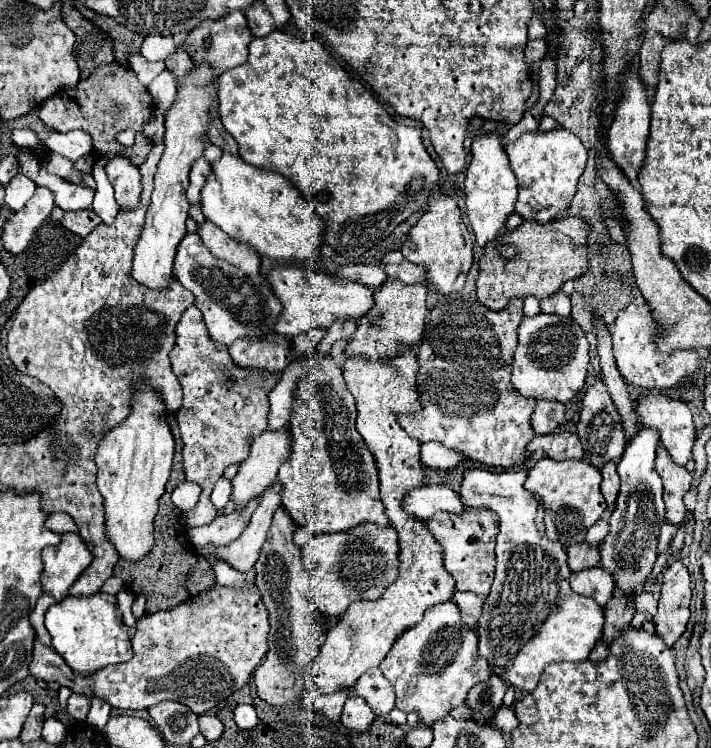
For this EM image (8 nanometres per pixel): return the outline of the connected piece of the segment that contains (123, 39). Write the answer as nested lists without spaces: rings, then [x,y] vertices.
[[[76,5],[74,7],[92,23],[96,23],[100,29],[104,29],[112,39],[114,39],[114,55],[116,55],[116,63],[120,65],[128,65],[128,55],[132,51],[140,51],[142,45],[142,35],[134,33],[130,29],[124,29],[124,25],[112,21],[110,17],[100,17],[98,13],[92,13],[92,9],[84,7],[84,5]]]

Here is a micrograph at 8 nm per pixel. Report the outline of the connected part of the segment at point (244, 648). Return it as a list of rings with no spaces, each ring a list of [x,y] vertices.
[[[214,585],[212,589],[190,597],[188,601],[180,603],[170,611],[142,615],[138,619],[138,629],[132,637],[134,657],[122,665],[108,665],[92,675],[76,675],[52,647],[36,641],[30,671],[36,679],[44,679],[48,683],[56,681],[64,687],[70,687],[74,693],[98,697],[116,709],[150,709],[152,705],[170,699],[180,701],[188,705],[194,713],[202,715],[248,683],[250,675],[256,671],[268,651],[268,629],[268,611],[262,603],[262,597],[254,589],[232,589]]]

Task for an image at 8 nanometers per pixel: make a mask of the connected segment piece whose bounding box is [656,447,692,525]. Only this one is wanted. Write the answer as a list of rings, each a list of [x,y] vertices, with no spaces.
[[[658,447],[656,455],[656,471],[664,481],[664,503],[666,503],[666,521],[672,525],[680,525],[686,517],[684,495],[690,489],[692,473],[688,473],[682,465],[676,465],[664,447]]]

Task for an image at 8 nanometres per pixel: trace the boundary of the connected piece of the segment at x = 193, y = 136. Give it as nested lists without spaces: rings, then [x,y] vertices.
[[[204,63],[194,67],[188,77],[178,79],[178,99],[166,113],[166,133],[164,133],[164,155],[156,169],[156,183],[152,191],[150,211],[146,213],[140,239],[134,247],[132,261],[132,277],[136,283],[150,289],[166,289],[172,279],[172,263],[176,245],[186,235],[186,219],[188,219],[188,173],[194,159],[202,157],[206,127],[210,123],[210,107],[216,105],[214,99],[214,81],[212,69]]]

